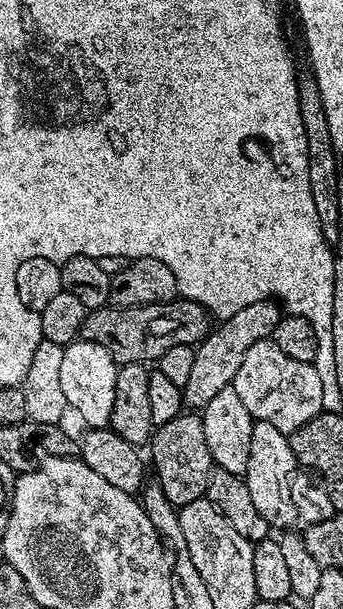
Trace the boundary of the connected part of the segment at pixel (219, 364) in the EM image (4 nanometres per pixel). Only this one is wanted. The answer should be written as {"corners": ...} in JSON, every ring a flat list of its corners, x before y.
{"corners":[[270,299,251,303,243,307,235,315,224,318,218,327,210,328,209,334,196,346,195,364,191,367,191,375,183,386,183,401,190,410,201,411,207,403,219,395,219,391,230,388,235,379,235,371,239,371,239,363,243,363,243,355,255,347,255,343,272,338,275,327,281,322,283,309,276,300]]}

